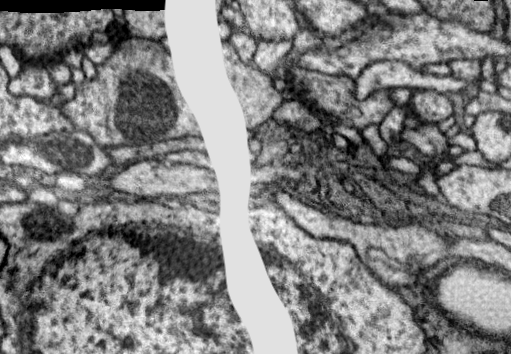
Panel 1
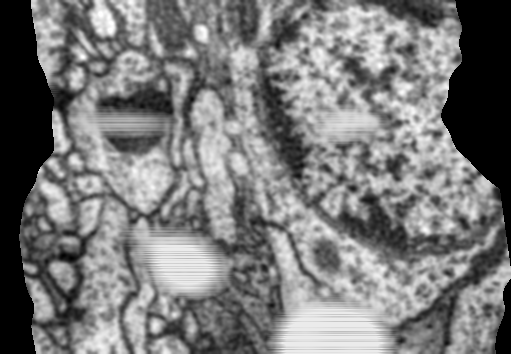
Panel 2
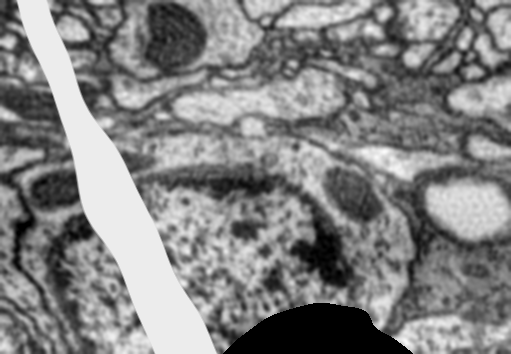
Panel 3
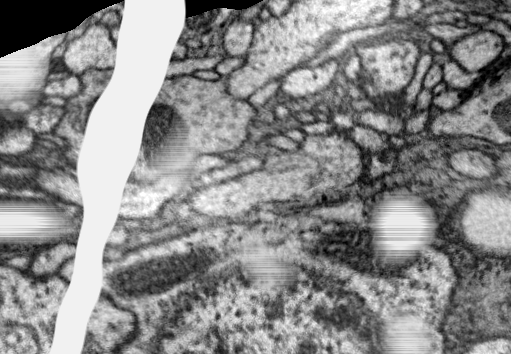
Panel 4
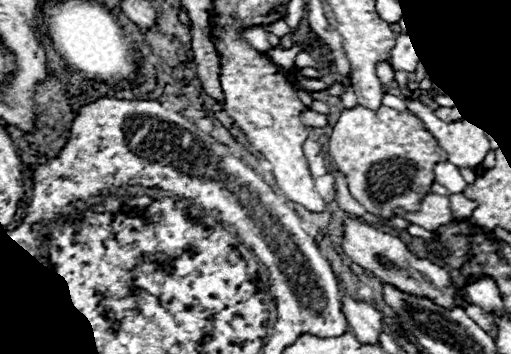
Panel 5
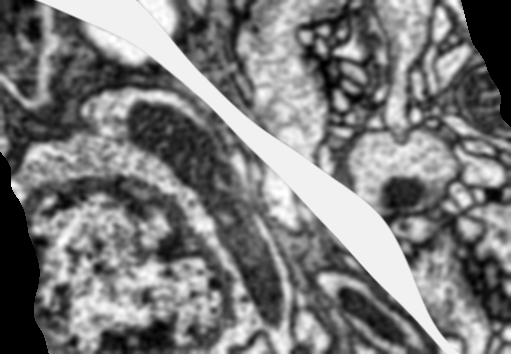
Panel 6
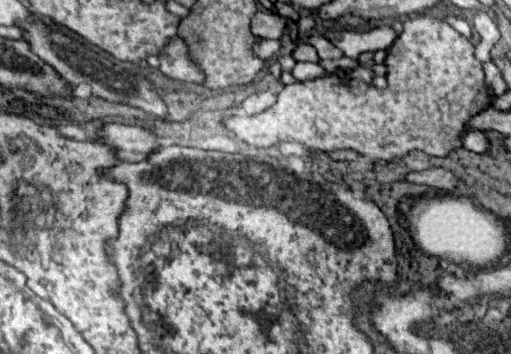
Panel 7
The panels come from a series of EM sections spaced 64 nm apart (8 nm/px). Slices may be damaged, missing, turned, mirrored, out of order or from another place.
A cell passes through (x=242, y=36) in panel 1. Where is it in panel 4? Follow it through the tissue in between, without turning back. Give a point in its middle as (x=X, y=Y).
(x=229, y=65)

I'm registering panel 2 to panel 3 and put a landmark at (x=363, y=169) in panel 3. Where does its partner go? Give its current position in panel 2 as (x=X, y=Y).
(x=305, y=269)

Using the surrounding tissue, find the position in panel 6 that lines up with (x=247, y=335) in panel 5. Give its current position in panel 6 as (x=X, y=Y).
(x=205, y=331)

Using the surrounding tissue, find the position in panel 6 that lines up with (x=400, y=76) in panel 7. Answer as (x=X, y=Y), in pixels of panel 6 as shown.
(x=312, y=17)

